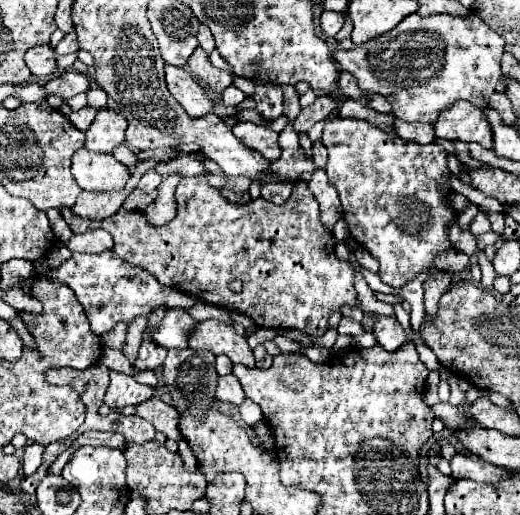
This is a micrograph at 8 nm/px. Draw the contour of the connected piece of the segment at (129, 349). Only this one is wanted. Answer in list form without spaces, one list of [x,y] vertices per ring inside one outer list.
[[[148,315],[145,318],[135,318],[133,324],[129,324],[129,330],[127,330],[127,342],[123,346],[123,354],[127,356],[127,360],[133,364],[135,362],[135,356],[137,356],[137,350],[141,346],[141,338],[143,338],[143,332],[147,328]]]

